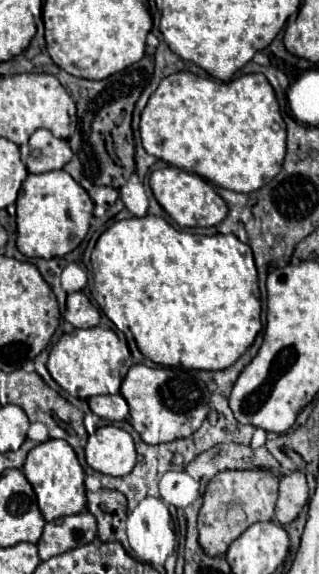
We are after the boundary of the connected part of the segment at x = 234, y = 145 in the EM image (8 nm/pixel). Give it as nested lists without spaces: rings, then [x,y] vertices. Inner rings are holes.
[[[180,71],[180,73],[174,73],[174,75],[164,77],[162,83],[160,83],[160,87],[152,93],[152,97],[148,99],[148,105],[144,107],[144,111],[141,113],[140,136],[146,153],[150,153],[150,155],[154,155],[158,159],[164,159],[170,165],[176,165],[180,169],[194,171],[196,175],[208,179],[210,183],[214,183],[218,187],[224,187],[224,189],[230,189],[230,191],[236,191],[236,193],[252,193],[252,191],[260,189],[266,181],[274,179],[280,173],[282,161],[284,161],[286,155],[286,123],[282,119],[280,107],[278,101],[276,101],[276,95],[274,95],[274,89],[272,89],[272,85],[268,83],[268,79],[262,73],[242,75],[242,77],[238,77],[238,79],[230,81],[230,83],[202,79],[202,77],[198,77],[194,73],[188,73],[188,71]]]

